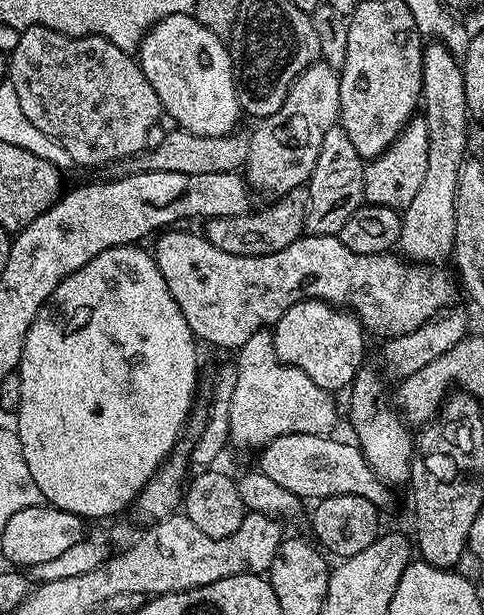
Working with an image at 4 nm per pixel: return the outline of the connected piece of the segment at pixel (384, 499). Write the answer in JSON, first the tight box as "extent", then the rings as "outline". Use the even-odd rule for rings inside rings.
{"extent":[259,433,395,511],"outline":[[[291,433],[276,437],[269,445],[265,445],[259,454],[259,472],[270,475],[274,483],[286,487],[295,497],[307,499],[312,503],[324,497],[334,495],[362,495],[370,499],[376,508],[387,511],[395,503],[393,486],[387,485],[370,467],[366,455],[359,445],[348,441],[335,441],[335,436],[319,437],[313,433]]]}

